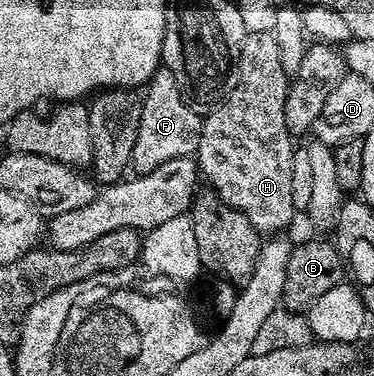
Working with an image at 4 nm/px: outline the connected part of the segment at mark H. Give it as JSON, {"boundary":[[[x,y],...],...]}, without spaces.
{"boundary":[[[272,31],[248,32],[239,53],[237,83],[229,94],[201,120],[201,136],[195,152],[200,174],[210,183],[221,202],[234,207],[262,236],[273,237],[295,218],[291,201],[291,157],[295,150],[294,136],[290,135],[285,120],[285,102],[291,79],[279,58],[279,41]]]}

